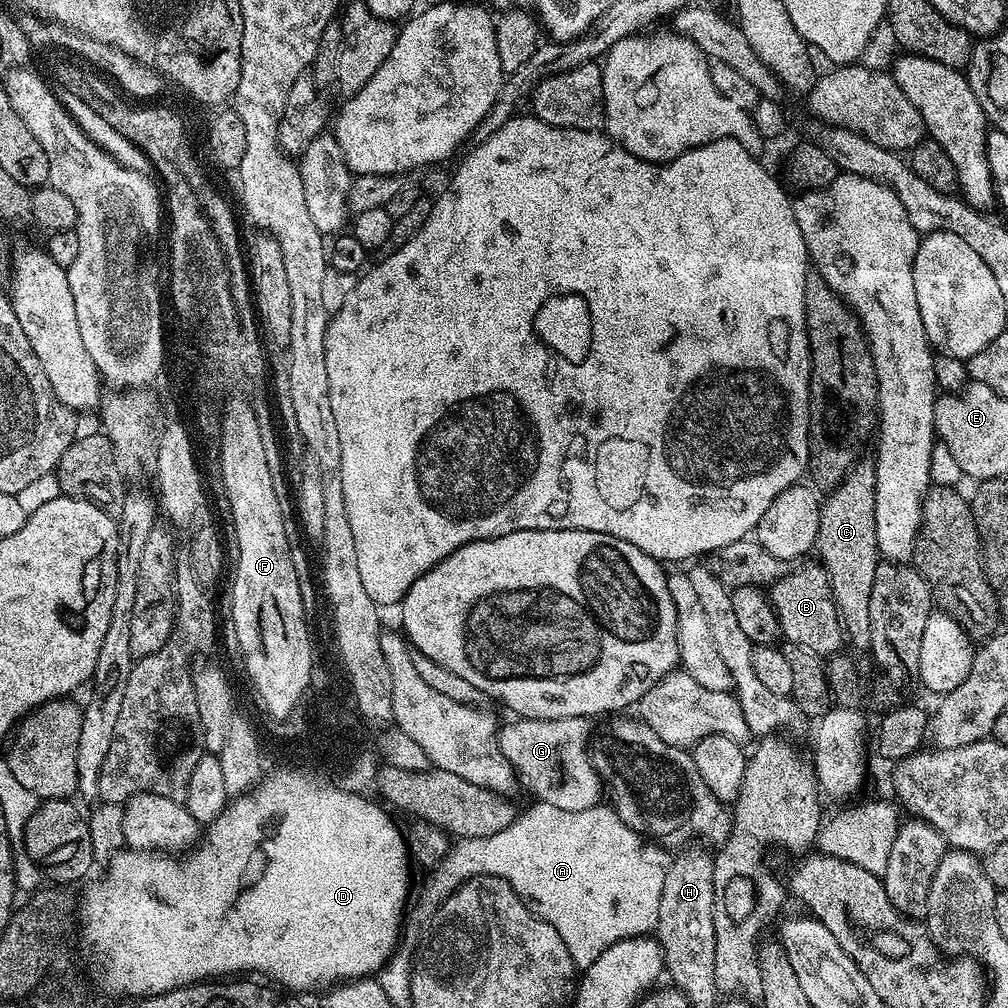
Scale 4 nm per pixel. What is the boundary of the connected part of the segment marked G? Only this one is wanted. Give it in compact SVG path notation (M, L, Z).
M589 717L513 721L499 729L500 749L512 763L519 783L525 784L539 803L558 806L558 810L590 810L601 803L602 781L590 755L594 724Z

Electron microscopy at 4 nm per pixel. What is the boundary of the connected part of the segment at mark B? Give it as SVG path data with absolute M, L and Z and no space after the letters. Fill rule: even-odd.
M801 563L801 568L793 567L782 579L770 588L770 599L776 616L780 620L783 639L790 644L806 646L821 658L832 658L843 644L846 644L844 625L840 622L840 612L832 598L830 582L819 563Z

